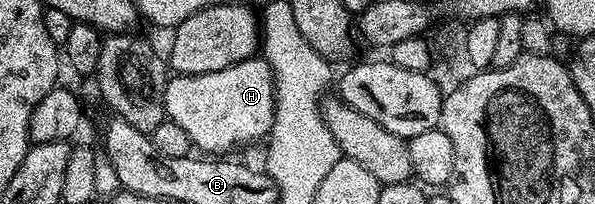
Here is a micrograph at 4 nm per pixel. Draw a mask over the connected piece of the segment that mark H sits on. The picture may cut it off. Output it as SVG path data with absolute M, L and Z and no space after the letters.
M260 55L206 75L169 76L164 92L165 118L178 123L178 127L190 135L193 146L204 155L228 155L235 145L263 142L272 130L275 106L272 68Z

